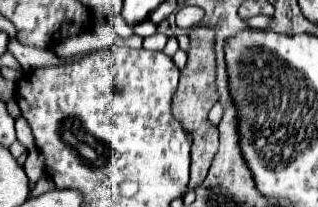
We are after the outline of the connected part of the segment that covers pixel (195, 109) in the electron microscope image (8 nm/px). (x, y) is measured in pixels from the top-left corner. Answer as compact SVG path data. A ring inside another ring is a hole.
M196 27L188 33L190 47L186 51L188 61L180 71L178 91L172 98L172 114L183 129L192 135L192 165L190 165L190 181L188 187L196 189L208 173L204 161L212 161L218 149L218 129L208 121L208 111L218 101L216 83L216 53L214 53L214 31L210 27Z

